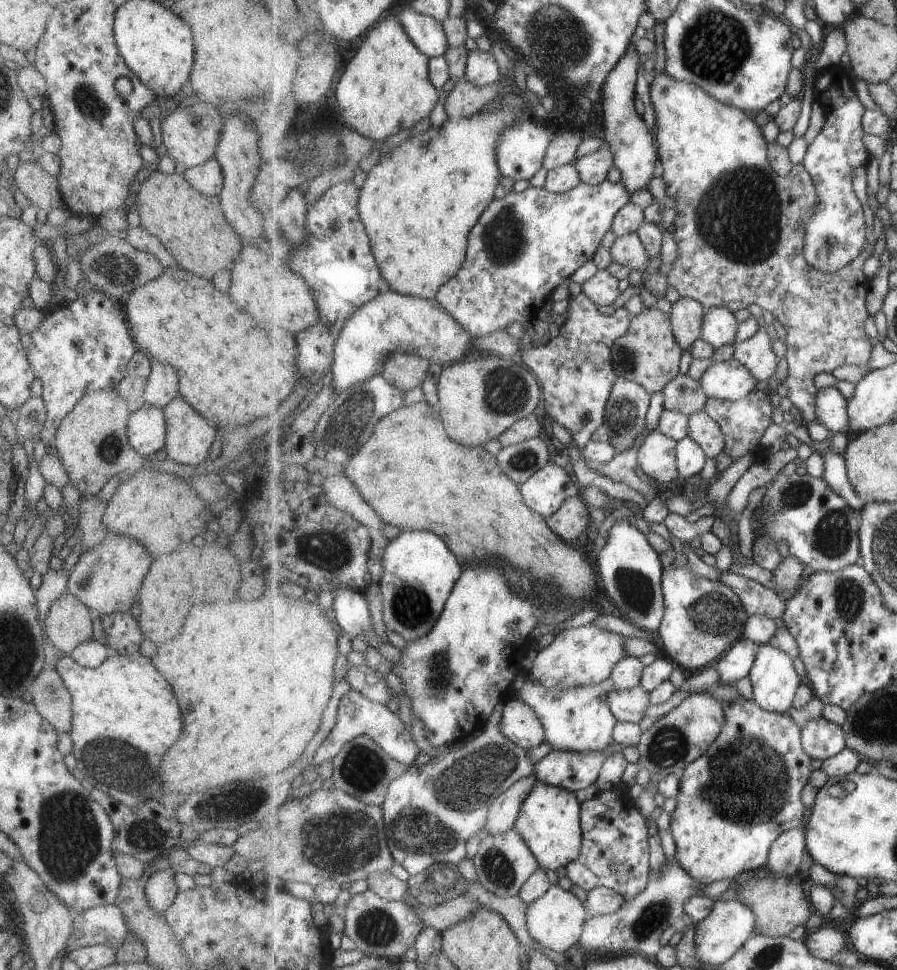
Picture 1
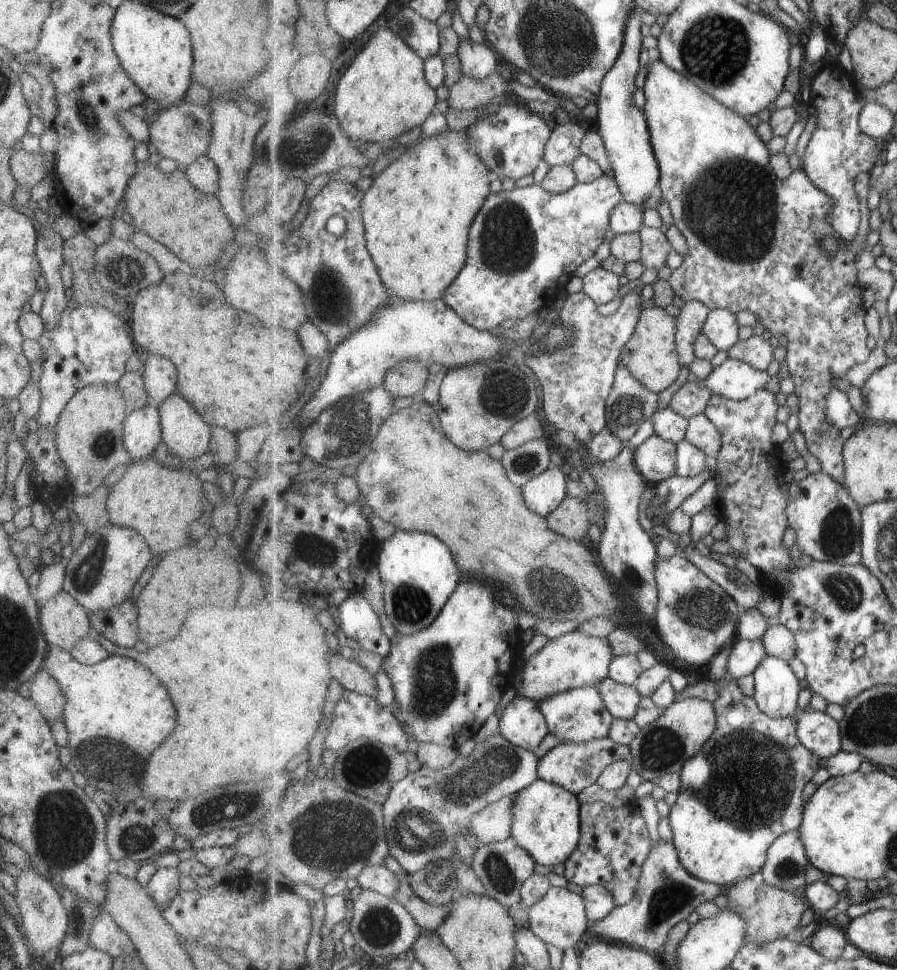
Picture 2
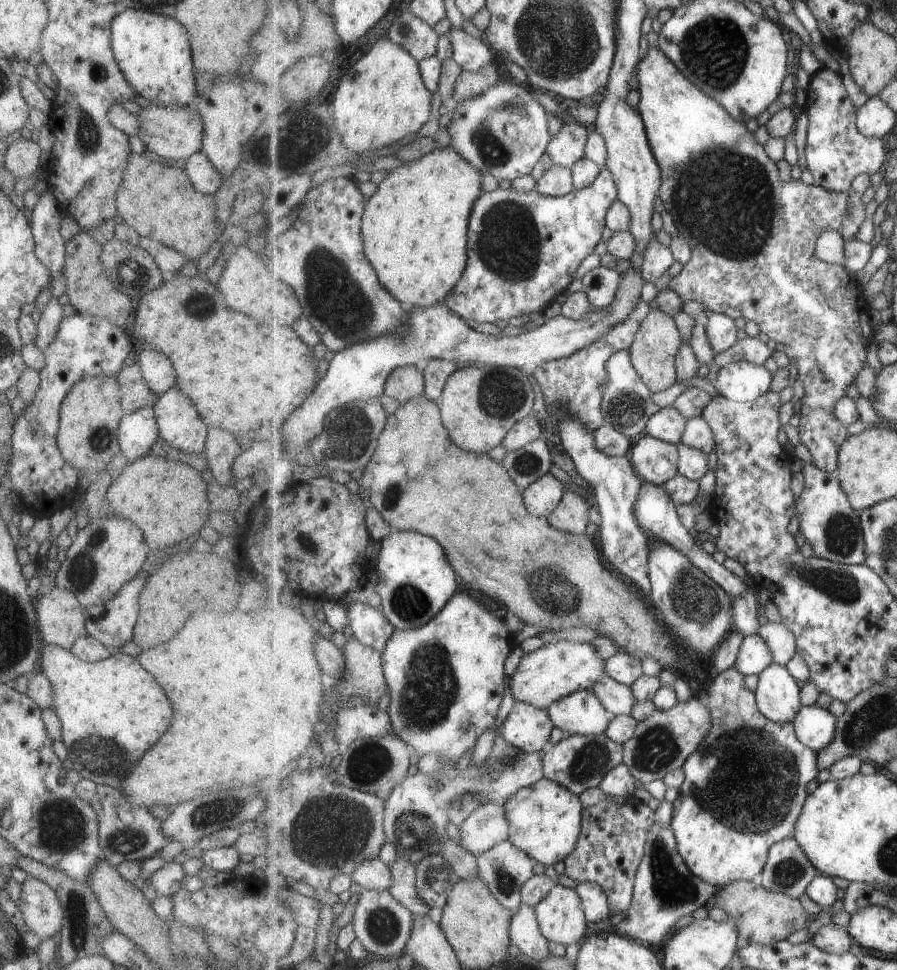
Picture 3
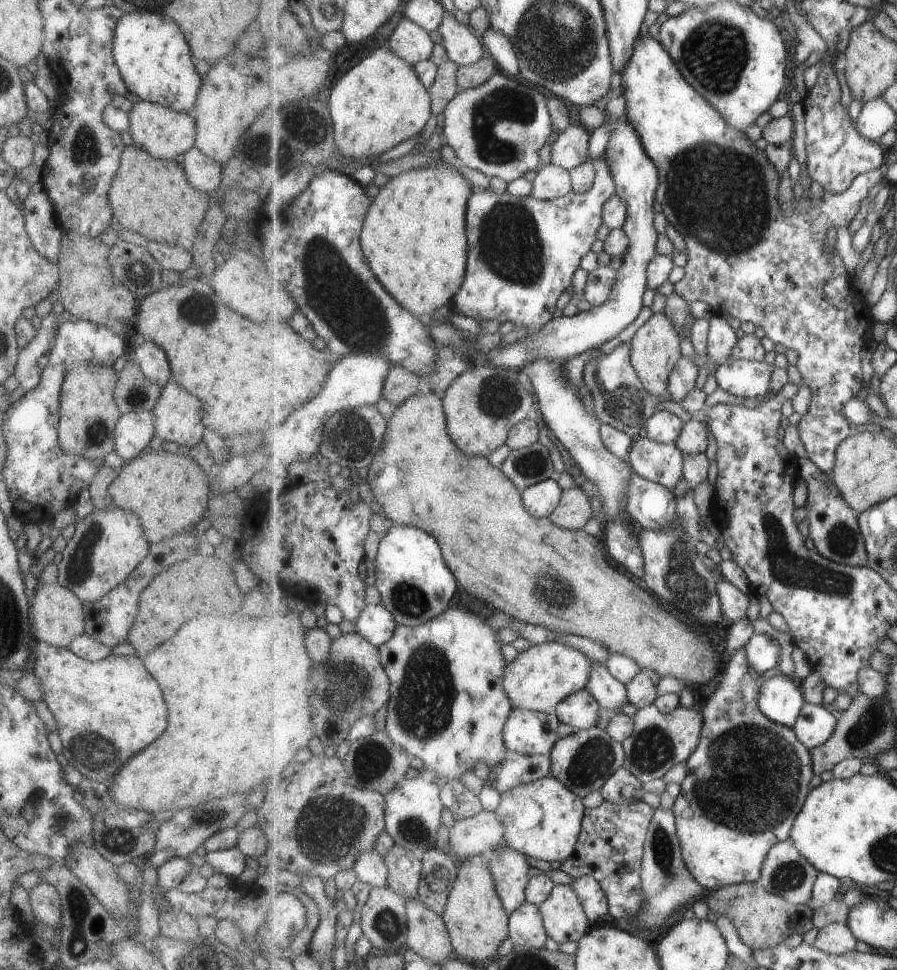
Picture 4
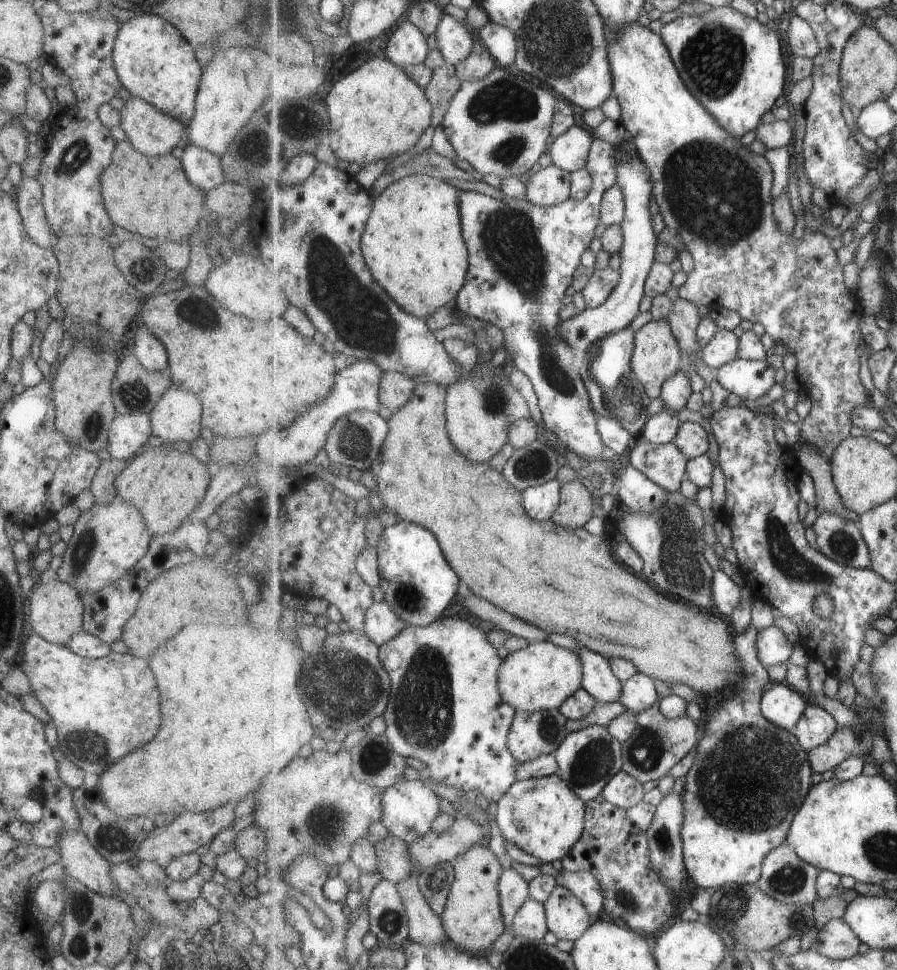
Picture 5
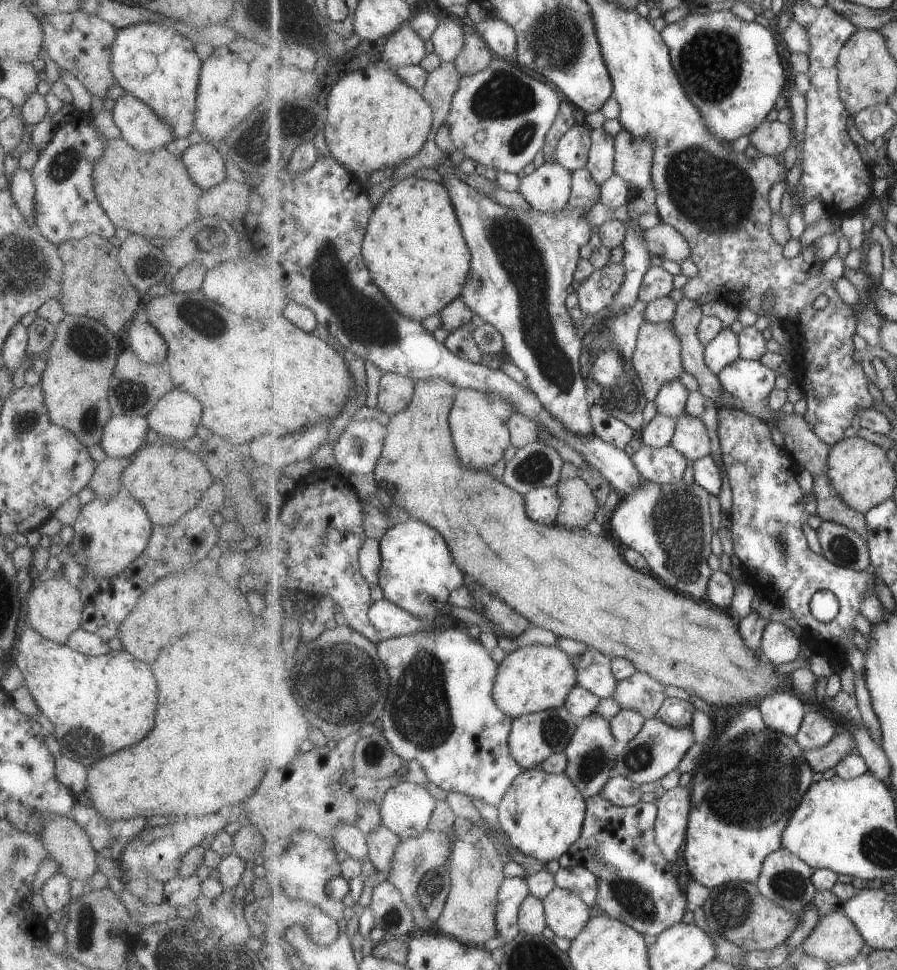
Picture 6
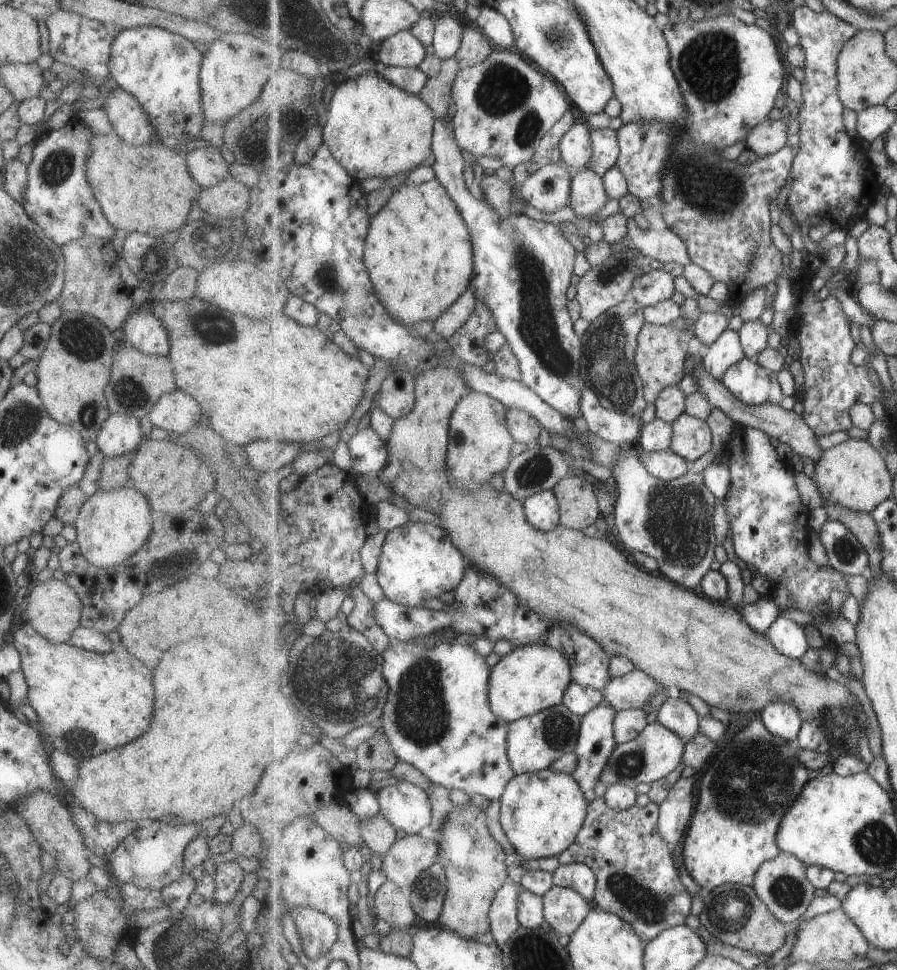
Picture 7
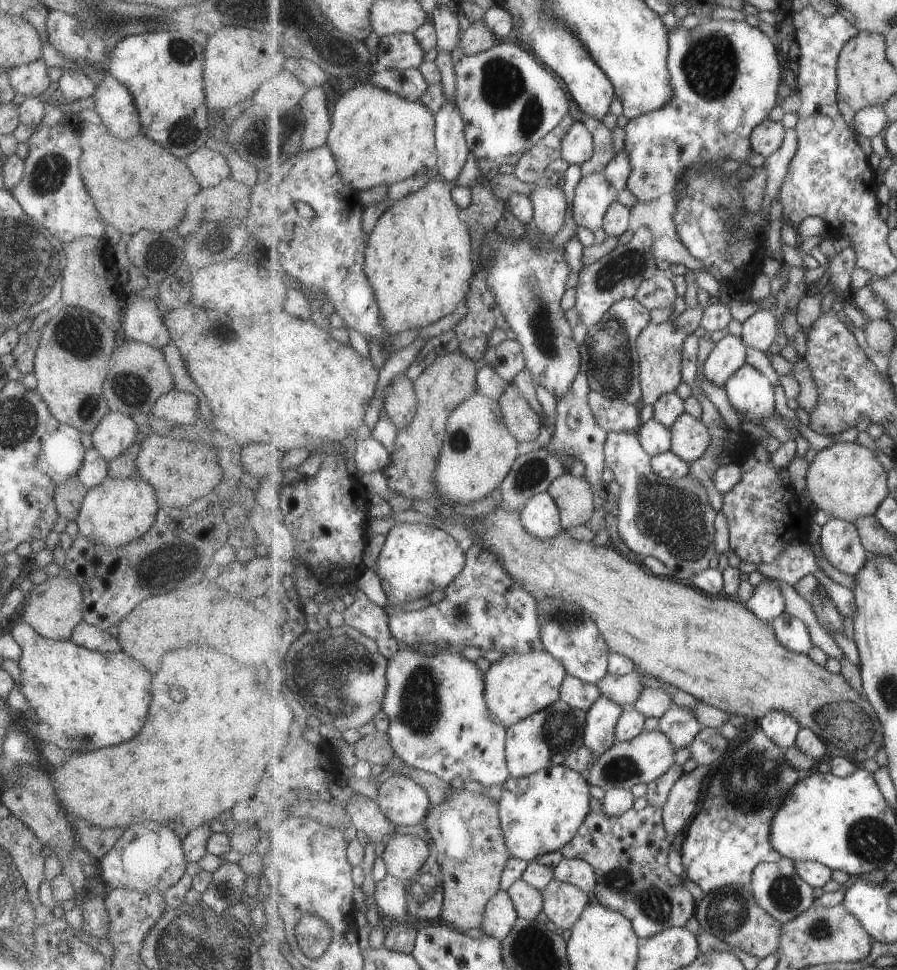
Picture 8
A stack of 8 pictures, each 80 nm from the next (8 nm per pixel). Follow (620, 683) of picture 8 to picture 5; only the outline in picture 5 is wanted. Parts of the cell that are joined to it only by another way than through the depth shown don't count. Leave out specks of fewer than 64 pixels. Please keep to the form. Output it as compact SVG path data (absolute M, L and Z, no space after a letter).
M638 673L624 683L621 704L623 704L629 712L634 711L635 714L645 712L645 710L651 708L653 704L657 704L657 700L661 700L661 698L659 694L657 694L655 680L651 678L651 676Z

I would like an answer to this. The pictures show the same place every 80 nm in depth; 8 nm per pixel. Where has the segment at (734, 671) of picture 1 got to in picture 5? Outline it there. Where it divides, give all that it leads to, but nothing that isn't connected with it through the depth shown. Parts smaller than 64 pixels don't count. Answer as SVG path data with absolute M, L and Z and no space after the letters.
M779 626L761 630L757 634L757 656L765 668L786 663L793 654L793 644Z

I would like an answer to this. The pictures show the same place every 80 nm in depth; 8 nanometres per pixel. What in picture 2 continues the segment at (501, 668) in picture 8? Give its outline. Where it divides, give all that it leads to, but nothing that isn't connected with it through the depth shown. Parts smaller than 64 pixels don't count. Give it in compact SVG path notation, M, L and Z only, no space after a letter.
M571 631L560 637L547 640L545 646L532 655L526 664L521 664L521 680L518 692L538 704L553 695L579 687L596 686L610 676L610 666L615 658L606 638L597 638Z

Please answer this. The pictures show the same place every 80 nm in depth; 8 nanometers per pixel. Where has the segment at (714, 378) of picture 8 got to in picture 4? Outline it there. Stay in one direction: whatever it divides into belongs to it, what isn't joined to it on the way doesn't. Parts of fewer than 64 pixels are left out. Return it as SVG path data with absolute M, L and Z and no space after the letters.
M716 313L710 318L711 328L709 328L708 346L709 361L718 365L723 365L731 356L733 348L737 347L739 338L735 334L735 329L731 328L724 315Z

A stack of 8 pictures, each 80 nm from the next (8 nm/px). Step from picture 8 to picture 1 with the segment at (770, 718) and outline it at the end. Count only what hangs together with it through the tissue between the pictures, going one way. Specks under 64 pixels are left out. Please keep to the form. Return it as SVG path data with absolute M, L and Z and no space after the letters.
M769 643L760 644L756 663L753 665L749 677L753 688L753 699L765 710L774 713L787 713L794 706L797 689L801 683L805 682L806 678L797 674L793 659L789 653L775 648Z

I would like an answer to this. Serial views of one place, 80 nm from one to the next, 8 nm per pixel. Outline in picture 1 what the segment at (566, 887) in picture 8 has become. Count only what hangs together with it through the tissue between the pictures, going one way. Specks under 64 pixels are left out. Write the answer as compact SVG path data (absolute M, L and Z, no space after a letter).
M557 884L551 885L551 888L540 899L528 905L528 925L531 936L538 942L539 948L545 947L555 952L567 952L569 948L573 948L577 942L580 942L587 920L583 901L581 902L573 892L563 890Z

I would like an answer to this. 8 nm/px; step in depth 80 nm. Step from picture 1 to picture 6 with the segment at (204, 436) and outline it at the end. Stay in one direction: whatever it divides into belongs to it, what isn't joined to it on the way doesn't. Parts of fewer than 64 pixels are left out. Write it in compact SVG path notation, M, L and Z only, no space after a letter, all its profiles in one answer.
M172 389L157 400L145 420L148 428L159 437L183 442L196 435L201 404L191 394Z

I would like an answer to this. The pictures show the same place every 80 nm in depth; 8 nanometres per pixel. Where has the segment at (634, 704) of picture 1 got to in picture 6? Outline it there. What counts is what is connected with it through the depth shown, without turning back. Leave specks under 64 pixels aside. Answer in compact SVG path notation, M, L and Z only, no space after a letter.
M559 637L559 646L573 658L579 672L579 685L601 699L611 699L619 680L612 670L612 659L595 648L569 638Z

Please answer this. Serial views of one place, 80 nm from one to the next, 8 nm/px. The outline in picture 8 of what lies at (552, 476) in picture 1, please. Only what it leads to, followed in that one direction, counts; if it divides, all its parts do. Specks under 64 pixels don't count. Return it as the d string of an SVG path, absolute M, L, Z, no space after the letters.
M548 491L533 496L527 502L521 511L521 522L527 532L539 538L553 538L564 532L560 509Z

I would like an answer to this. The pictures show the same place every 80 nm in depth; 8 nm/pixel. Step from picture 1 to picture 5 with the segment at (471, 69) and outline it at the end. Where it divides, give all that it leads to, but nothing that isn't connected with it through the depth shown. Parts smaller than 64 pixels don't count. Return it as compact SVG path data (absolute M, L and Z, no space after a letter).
M444 14L438 31L434 33L437 39L437 47L445 56L445 61L451 65L457 65L475 50L476 43L471 36L471 28L465 22Z

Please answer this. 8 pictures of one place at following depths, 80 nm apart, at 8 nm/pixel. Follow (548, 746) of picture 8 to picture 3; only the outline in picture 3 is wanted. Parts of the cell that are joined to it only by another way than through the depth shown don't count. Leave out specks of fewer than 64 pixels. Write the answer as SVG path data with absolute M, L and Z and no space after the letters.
M516 701L498 732L509 744L525 752L541 753L551 738L553 727L547 709Z

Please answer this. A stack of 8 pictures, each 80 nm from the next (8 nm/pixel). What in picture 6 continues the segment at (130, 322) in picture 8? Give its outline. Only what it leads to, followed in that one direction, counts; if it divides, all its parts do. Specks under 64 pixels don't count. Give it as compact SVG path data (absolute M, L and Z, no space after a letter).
M134 320L126 332L129 335L129 348L135 352L142 364L165 363L165 342L149 322Z

